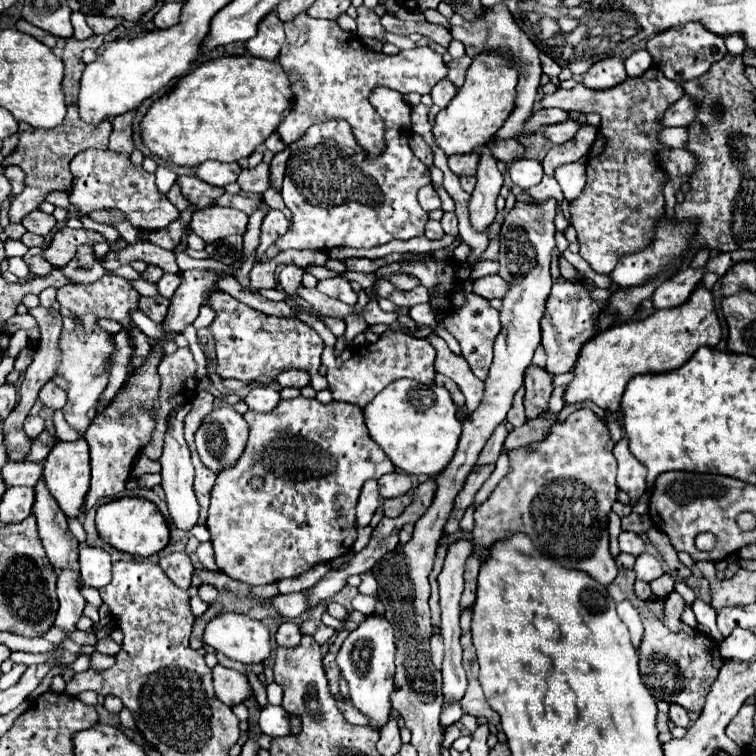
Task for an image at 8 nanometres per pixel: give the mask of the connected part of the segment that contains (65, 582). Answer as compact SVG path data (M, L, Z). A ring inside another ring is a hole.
M58 569L58 581L56 581L56 593L60 601L60 609L56 615L56 627L62 627L66 635L76 631L76 621L82 615L82 609L86 605L86 599L82 597L80 589L80 575L74 573L74 569Z

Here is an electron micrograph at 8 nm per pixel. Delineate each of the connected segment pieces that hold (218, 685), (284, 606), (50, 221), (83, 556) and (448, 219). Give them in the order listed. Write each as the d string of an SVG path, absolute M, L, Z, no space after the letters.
M222 665L214 667L214 691L216 691L216 697L228 707L240 705L254 695L246 675Z
M306 591L300 593L290 593L290 595L278 595L274 599L276 611L286 617L286 619L296 619L300 617L308 607L306 607Z
M36 209L36 211L32 211L28 217L24 217L22 223L24 223L24 227L26 227L30 233L46 235L46 233L50 233L50 231L54 229L56 219L54 219L54 215L46 215L44 211Z
M82 547L80 549L80 575L82 583L90 587L104 587L112 579L112 561L110 553L100 547Z
M444 213L440 223L442 223L442 229L446 235L452 235L454 239L458 239L458 219L454 213Z

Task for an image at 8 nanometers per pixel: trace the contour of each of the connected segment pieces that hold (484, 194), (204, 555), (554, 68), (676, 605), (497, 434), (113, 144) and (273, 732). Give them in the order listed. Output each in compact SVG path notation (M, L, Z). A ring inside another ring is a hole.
M480 149L478 183L470 197L470 225L474 231L486 231L496 217L496 197L502 187L502 173L496 167L496 159L488 149Z
M200 543L196 549L196 557L198 561L204 565L204 569L216 571L216 563L214 563L214 549L210 543Z
M540 55L540 61L542 61L542 71L546 73L546 75L558 75L560 71L562 71L562 67L556 63L556 61L552 61L552 57L548 57L548 55Z
M672 591L672 593L666 597L666 603L664 603L664 617L662 617L662 621L664 621L664 623L668 625L668 629L672 629L674 633L680 631L680 623L682 623L680 613L682 613L682 609L684 609L684 601L682 601L682 597L680 597L676 591Z
M504 421L504 423L500 423L500 425L494 429L492 437L488 439L486 447L482 449L480 459L478 459L478 465L484 465L484 463L496 463L496 459L498 459L502 447L504 447L506 435L508 435L508 427L506 427L506 421Z
M130 111L130 113L124 113L112 121L112 125L114 125L114 131L110 135L110 149L112 151L118 151L118 153L132 153L134 151L134 143L132 143L134 115L136 115L136 111Z
M266 705L260 711L260 729L270 737L286 737L290 735L290 715L276 705Z

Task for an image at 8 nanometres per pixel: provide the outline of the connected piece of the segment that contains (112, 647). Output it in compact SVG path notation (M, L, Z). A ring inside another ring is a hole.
M106 637L106 639L100 639L96 643L96 651L98 653L104 653L104 655L116 655L120 651L120 645L114 643L110 637Z

